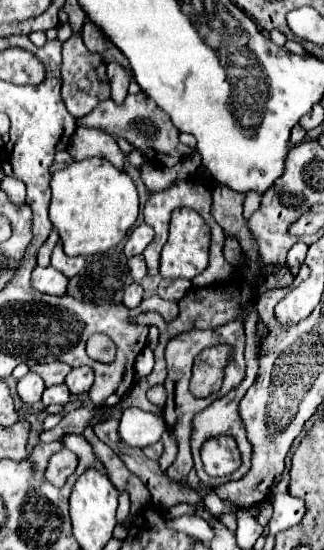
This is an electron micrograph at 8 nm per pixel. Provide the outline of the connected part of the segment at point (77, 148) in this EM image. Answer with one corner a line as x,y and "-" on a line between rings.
78,128
76,134
72,136
70,156
74,160
86,160
94,156
102,156
108,162
112,162
118,170
124,170
124,154
116,144
116,138
104,134
102,130
92,130
92,128

